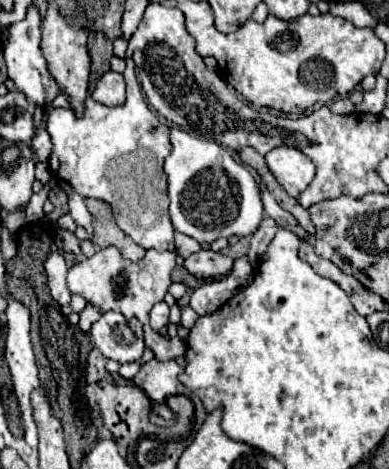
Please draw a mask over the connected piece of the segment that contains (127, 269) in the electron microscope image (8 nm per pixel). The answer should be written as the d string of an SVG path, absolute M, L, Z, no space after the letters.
M114 246L98 250L92 258L82 258L78 264L70 266L68 270L68 288L72 294L84 296L90 304L96 304L102 308L102 312L114 310L124 316L134 316L142 322L146 346L152 348L154 356L162 362L166 360L178 360L186 352L184 340L164 340L162 336L154 334L148 324L148 314L156 302L164 298L168 292L168 286L172 284L170 272L176 266L176 254L174 252L158 252L148 250L146 256L138 262L130 262L120 256L120 252Z

